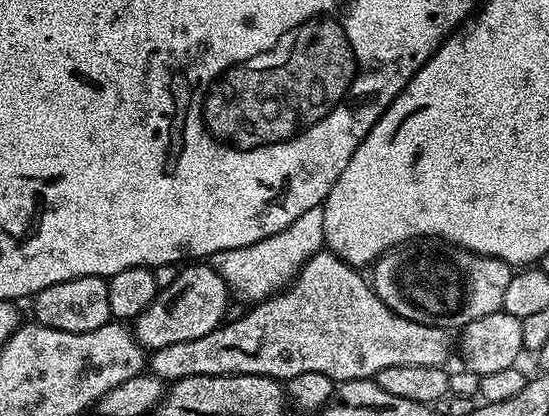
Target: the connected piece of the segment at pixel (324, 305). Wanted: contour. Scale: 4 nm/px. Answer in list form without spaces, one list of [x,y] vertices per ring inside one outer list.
[[[322,250],[315,253],[302,266],[288,288],[267,300],[254,303],[250,312],[238,320],[230,319],[221,327],[195,338],[191,342],[174,342],[172,346],[152,349],[147,368],[163,382],[191,378],[199,374],[212,376],[238,376],[259,374],[272,376],[274,380],[287,382],[299,374],[327,374],[334,382],[342,380],[368,380],[376,377],[379,370],[387,366],[435,366],[442,367],[449,356],[449,336],[446,329],[411,322],[395,314],[377,296],[372,283],[361,277],[362,273],[352,264],[345,264],[334,252]]]

